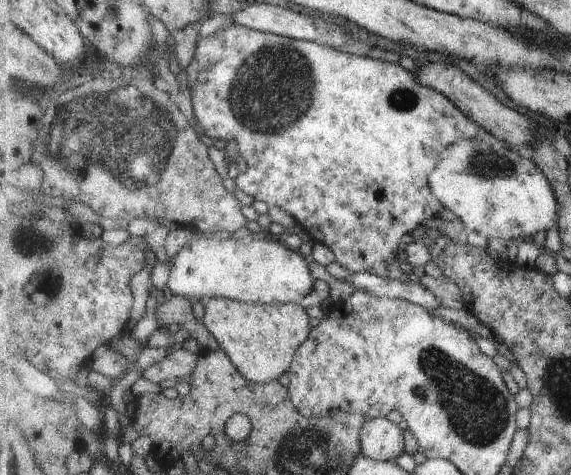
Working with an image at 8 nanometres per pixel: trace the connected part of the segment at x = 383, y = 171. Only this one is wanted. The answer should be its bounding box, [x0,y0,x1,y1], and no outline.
[187,23,487,281]

